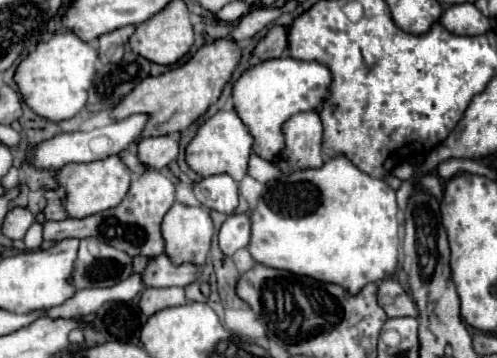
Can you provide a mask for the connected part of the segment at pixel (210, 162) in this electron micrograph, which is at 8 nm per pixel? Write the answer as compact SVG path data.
M218 111L198 129L196 137L186 147L186 163L202 177L226 173L234 181L240 181L248 173L248 157L252 153L252 135L238 117L236 111Z

